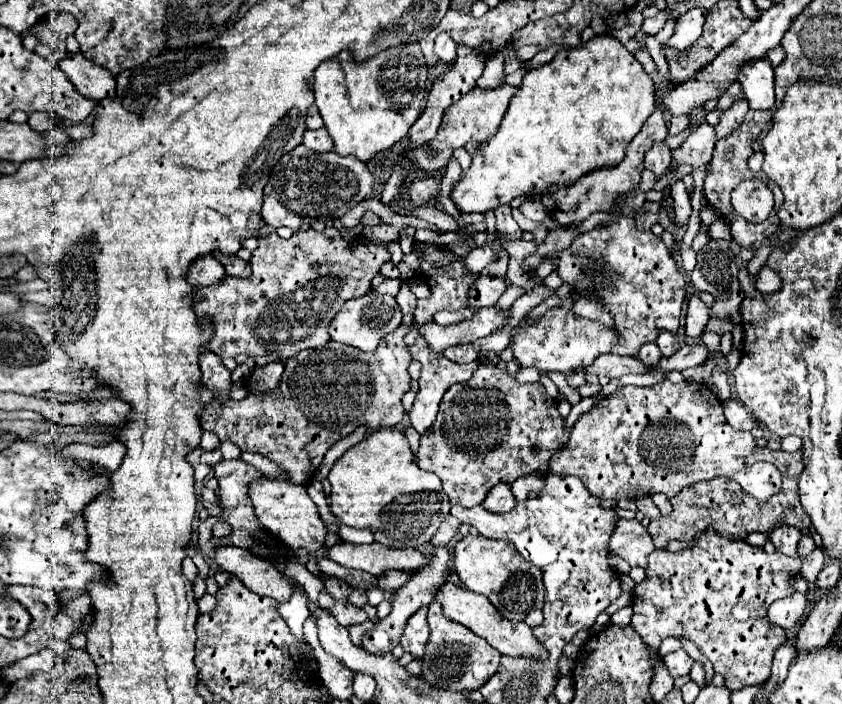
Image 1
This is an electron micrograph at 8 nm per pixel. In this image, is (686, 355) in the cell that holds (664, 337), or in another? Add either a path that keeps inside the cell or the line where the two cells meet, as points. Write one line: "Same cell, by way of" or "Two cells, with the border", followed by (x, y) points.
Two cells, with the border (661, 358), (670, 358), (673, 354), (675, 354), (675, 352), (677, 352), (677, 350), (679, 350), (683, 342)

